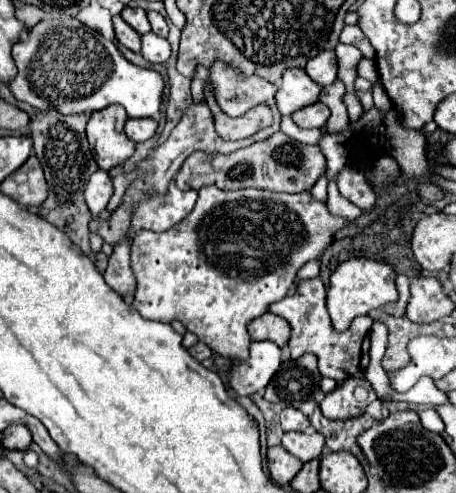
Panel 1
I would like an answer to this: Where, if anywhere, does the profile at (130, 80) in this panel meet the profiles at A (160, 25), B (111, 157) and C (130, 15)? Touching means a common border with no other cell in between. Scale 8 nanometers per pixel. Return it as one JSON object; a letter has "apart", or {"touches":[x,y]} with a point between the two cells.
{"A":"apart","B":{"touches":[113,104]},"C":"apart"}

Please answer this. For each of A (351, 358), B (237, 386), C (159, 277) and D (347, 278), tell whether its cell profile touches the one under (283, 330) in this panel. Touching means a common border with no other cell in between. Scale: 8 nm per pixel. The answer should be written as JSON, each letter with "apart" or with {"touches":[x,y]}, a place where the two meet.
{"A":{"touches":[285,320]},"B":{"touches":[267,340]},"C":{"touches":[251,320]},"D":"apart"}

